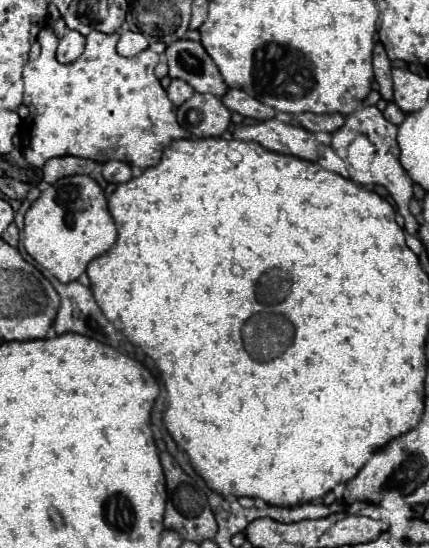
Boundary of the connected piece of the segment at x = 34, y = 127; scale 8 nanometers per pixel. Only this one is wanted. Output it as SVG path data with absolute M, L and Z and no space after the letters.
M48 27L40 33L38 43L42 47L42 53L36 61L24 67L24 91L32 97L32 103L30 123L22 128L22 147L24 157L32 167L42 167L44 161L52 157L72 155L92 159L100 165L108 161L124 161L130 167L150 169L152 165L160 163L166 143L188 137L188 133L176 121L176 105L172 105L154 75L154 67L158 65L160 55L152 49L146 49L136 57L122 57L116 51L118 41L120 31L110 35L92 31L86 37L86 49L82 53L82 59L62 65L54 57L54 31Z

